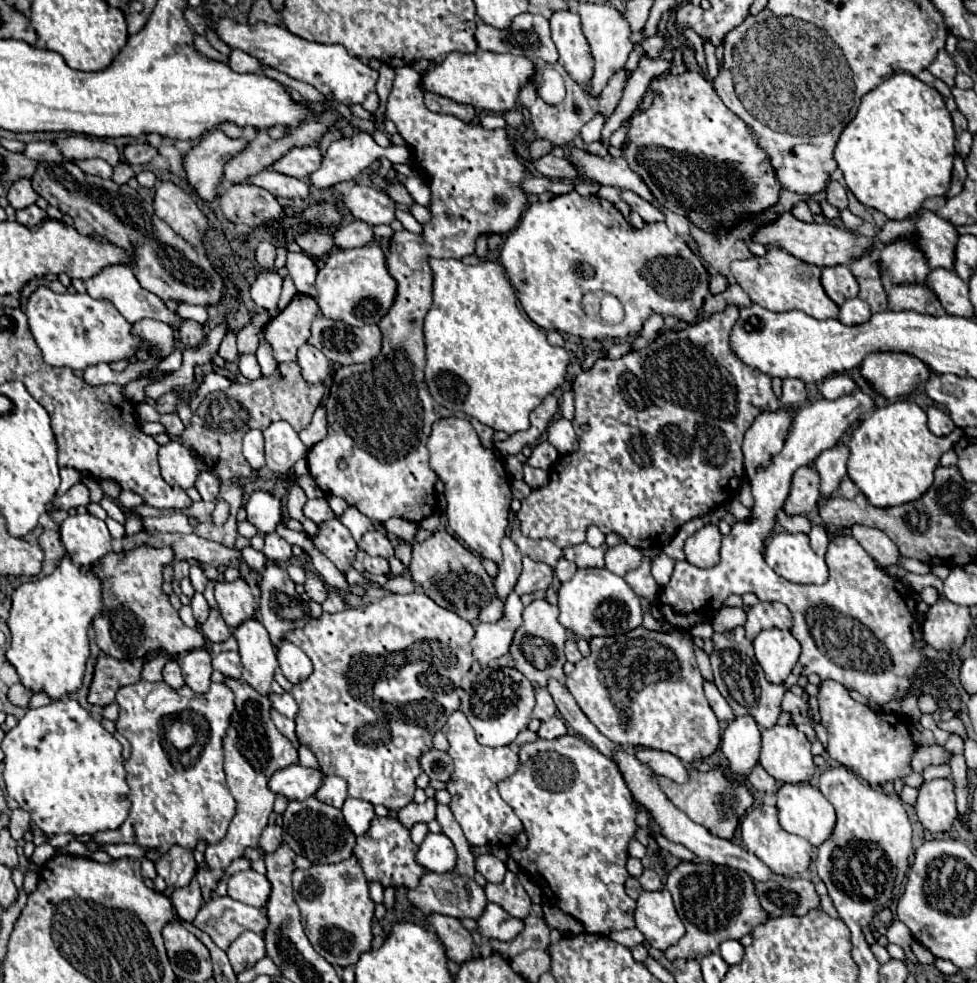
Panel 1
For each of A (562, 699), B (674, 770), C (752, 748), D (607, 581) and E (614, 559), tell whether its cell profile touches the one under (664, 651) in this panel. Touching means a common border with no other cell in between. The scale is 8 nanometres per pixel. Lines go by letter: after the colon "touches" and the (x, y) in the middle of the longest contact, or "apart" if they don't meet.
A: touches (592, 721)
B: touches (661, 750)
C: touches (721, 735)
D: touches (616, 634)
E: apart

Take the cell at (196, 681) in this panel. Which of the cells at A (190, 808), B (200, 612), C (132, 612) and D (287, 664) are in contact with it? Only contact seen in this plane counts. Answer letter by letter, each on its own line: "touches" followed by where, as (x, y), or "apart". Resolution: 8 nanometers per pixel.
A: touches (196, 692)
B: apart
C: touches (192, 649)
D: apart

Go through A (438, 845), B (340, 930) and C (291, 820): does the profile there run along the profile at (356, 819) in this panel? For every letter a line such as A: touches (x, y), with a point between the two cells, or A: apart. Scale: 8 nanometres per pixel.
A: apart
B: apart
C: touches (347, 823)

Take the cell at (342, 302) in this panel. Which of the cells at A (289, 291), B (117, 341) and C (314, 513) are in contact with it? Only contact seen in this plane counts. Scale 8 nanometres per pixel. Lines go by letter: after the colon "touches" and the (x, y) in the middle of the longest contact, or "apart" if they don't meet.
A: apart
B: apart
C: apart

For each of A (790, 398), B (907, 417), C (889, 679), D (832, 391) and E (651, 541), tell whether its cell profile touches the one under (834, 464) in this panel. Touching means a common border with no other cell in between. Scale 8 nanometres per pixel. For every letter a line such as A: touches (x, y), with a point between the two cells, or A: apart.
A: apart
B: touches (847, 457)
C: touches (826, 449)
D: apart
E: apart

